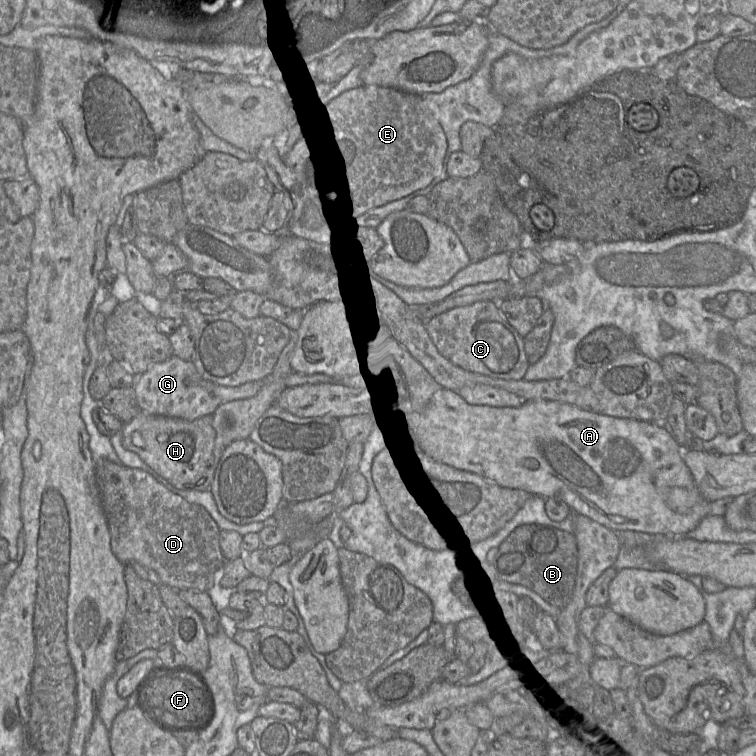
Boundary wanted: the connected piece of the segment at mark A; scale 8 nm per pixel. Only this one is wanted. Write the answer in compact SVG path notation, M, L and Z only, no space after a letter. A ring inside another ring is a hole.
M441 388L438 390L427 409L414 421L414 431L427 450L442 462L457 469L468 471L483 479L506 488L521 489L543 498L559 497L571 508L573 513L589 517L613 531L636 531L651 535L684 536L695 529L703 518L709 515L709 504L700 493L693 476L683 460L683 449L662 423L653 423L630 418L619 418L594 413L576 405L552 401L526 401L520 407L492 407L472 405L458 393ZM421 432L428 432L428 439L421 439Z

